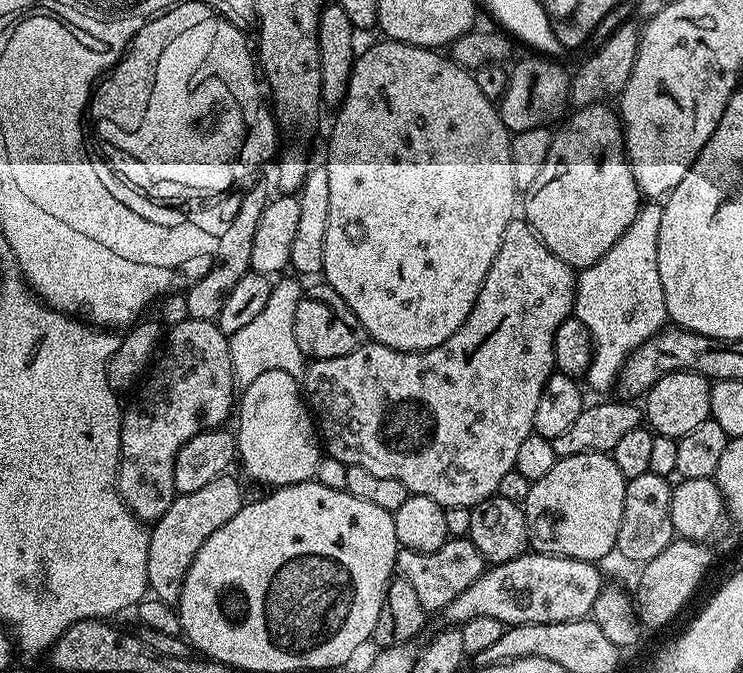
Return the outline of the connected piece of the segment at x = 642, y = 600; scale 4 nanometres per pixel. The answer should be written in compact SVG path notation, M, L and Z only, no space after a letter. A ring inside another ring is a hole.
M676 538L666 546L666 550L662 550L662 554L639 569L640 581L636 584L636 592L634 591L634 603L636 615L645 629L660 628L663 624L670 623L687 606L704 571L712 564L708 547L704 542Z

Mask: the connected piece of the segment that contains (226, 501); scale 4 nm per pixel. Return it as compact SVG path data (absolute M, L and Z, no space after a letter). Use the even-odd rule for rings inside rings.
M232 474L214 478L214 482L206 482L206 486L194 490L193 493L182 493L173 500L170 510L162 514L162 518L151 525L148 537L148 557L146 558L146 574L151 595L157 600L175 605L182 594L182 586L198 550L202 550L202 542L218 530L218 526L226 526L234 514L246 503L244 492Z

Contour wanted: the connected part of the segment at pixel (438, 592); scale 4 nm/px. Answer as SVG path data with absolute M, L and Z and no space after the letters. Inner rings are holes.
M449 538L443 546L433 552L415 552L409 548L401 548L396 553L396 572L406 578L406 582L414 585L418 599L422 601L425 613L439 613L466 586L470 586L483 574L486 567L484 555L474 546L474 542L467 538Z

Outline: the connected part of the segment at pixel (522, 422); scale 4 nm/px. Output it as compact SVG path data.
M513 218L506 226L506 234L502 234L502 246L498 246L498 254L494 254L494 262L490 266L490 270L486 274L486 278L482 282L482 290L478 294L478 298L472 307L472 313L466 318L466 322L462 322L462 326L458 326L458 330L454 334L450 334L450 338L446 338L446 342L442 342L438 346L434 346L425 352L399 352L390 346L382 346L375 342L365 342L356 348L350 354L342 354L338 358L326 358L325 360L311 361L305 367L302 377L302 392L306 397L306 403L314 417L314 423L318 429L318 435L322 441L322 448L328 456L338 458L341 466L362 466L362 470L370 470L370 474L378 474L378 478L394 478L398 482L402 482L402 486L406 486L406 490L413 496L425 496L434 502L438 502L441 508L446 509L450 506L466 506L473 508L478 502L482 502L486 498L497 495L498 482L502 482L505 474L510 474L516 466L518 458L518 450L522 446L522 442L526 442L526 438L533 435L532 423L534 422L534 410L538 410L538 398L542 398L542 390L546 386L546 382L553 374L556 363L554 362L554 334L558 330L558 326L562 321L570 315L573 315L576 307L576 277L577 273L566 262L562 262L562 258L558 258L555 254L536 237L536 232L528 221L523 218Z

